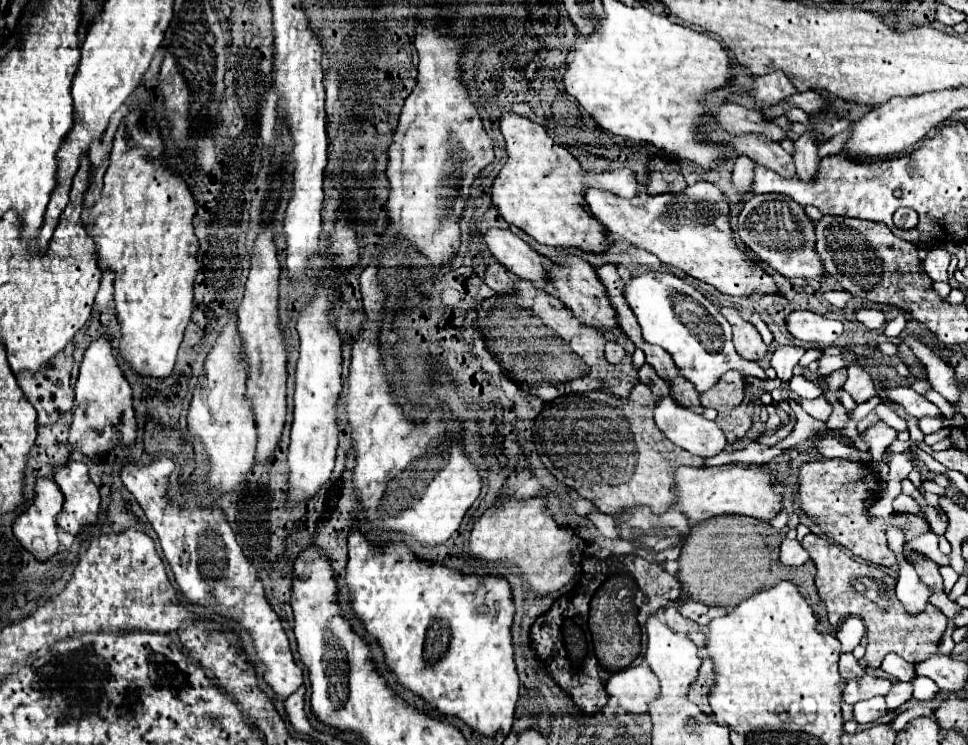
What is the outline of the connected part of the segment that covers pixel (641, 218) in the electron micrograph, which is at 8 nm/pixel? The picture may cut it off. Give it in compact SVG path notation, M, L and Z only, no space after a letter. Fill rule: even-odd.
M697 182L681 194L639 194L631 200L591 188L587 190L585 200L593 216L611 234L617 234L633 246L655 254L663 264L675 266L687 276L711 284L721 294L751 296L755 292L779 292L773 276L769 276L755 258L737 248L735 236L731 236L733 228L729 224L729 204L725 202L723 192L711 182Z

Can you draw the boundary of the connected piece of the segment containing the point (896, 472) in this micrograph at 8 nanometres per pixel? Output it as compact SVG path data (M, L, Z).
M903 452L903 454L889 454L887 466L889 466L889 476L887 476L887 486L891 488L889 494L885 494L883 498L887 498L889 502L893 502L895 496L899 496L901 492L901 482L909 476L909 472L913 470L915 458L911 452Z

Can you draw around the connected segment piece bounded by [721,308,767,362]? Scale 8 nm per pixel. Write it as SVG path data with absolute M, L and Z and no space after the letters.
M721 308L721 314L733 326L733 342L739 356L743 356L745 360L755 360L755 362L763 360L767 354L767 346L761 340L761 334L755 330L755 326L745 322L737 310Z

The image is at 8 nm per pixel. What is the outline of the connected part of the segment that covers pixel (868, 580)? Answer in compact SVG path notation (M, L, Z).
M807 534L801 540L801 546L809 552L811 560L815 562L815 586L827 606L831 626L837 626L843 616L857 616L865 622L869 640L865 658L869 666L879 668L889 652L899 654L911 664L923 662L927 654L939 654L939 642L947 630L947 618L939 608L929 604L925 612L909 616L895 596L895 578L887 574L885 568L857 562L853 560L853 556L849 556L847 550L815 534Z

